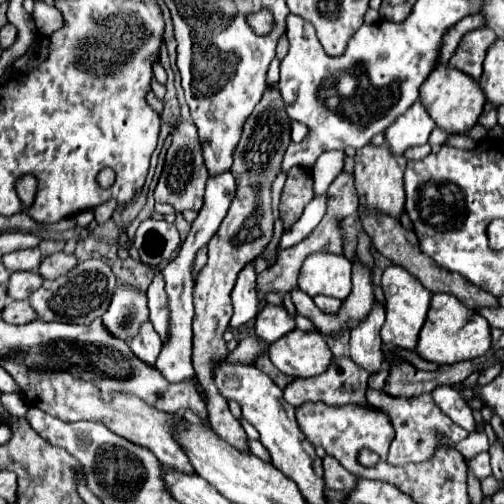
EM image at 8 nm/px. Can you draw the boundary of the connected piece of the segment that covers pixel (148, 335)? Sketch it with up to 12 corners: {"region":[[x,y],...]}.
{"region":[[143,324],[129,348],[147,366],[155,366],[161,338]]}

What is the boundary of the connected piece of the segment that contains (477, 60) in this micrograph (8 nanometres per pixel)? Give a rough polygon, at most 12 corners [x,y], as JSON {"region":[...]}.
{"region":[[491,28],[467,32],[449,66],[479,80]]}

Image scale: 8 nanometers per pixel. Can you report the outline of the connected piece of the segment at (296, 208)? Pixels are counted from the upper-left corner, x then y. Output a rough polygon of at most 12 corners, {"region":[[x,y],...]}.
{"region":[[289,170],[279,206],[289,230],[313,200],[313,180]]}

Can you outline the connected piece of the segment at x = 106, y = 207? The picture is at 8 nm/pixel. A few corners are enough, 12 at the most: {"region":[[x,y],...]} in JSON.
{"region":[[109,200],[93,208],[95,222],[105,224],[113,210],[117,208],[115,200]]}

